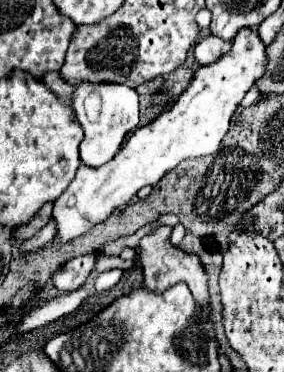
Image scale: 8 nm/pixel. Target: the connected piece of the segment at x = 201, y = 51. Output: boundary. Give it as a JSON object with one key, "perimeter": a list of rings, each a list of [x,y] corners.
{"perimeter":[[[210,35],[210,37],[204,37],[198,41],[198,45],[194,47],[194,57],[200,65],[212,65],[220,59],[220,55],[228,53],[230,45],[232,45],[232,41],[224,41],[224,39]]]}

